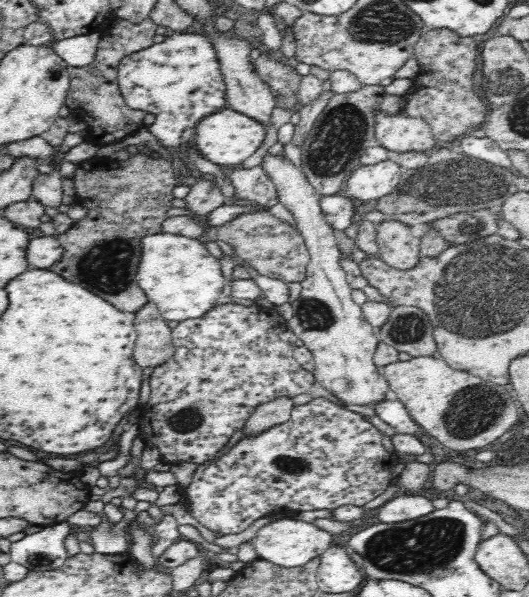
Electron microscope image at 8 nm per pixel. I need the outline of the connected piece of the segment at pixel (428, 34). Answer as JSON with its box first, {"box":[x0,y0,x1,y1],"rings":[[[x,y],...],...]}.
{"box":[401,28,487,141],"rings":[[[446,28],[425,29],[414,45],[412,56],[418,61],[419,72],[413,80],[414,93],[402,96],[401,112],[426,121],[437,141],[454,141],[487,123],[486,104],[476,95],[472,84],[479,47],[473,36],[462,37]]]}

